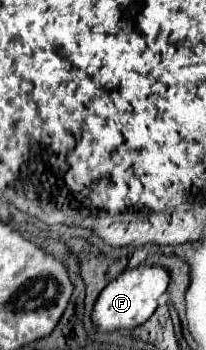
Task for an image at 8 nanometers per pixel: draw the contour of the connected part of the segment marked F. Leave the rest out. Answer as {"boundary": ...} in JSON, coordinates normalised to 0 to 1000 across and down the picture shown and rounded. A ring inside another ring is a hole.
{"boundary":[[[670,757],[583,780],[515,826],[476,843],[456,871],[447,911],[485,946],[563,946],[563,940],[650,940],[728,911],[728,900],[767,877],[767,849],[816,826],[825,786],[777,757]]]}

